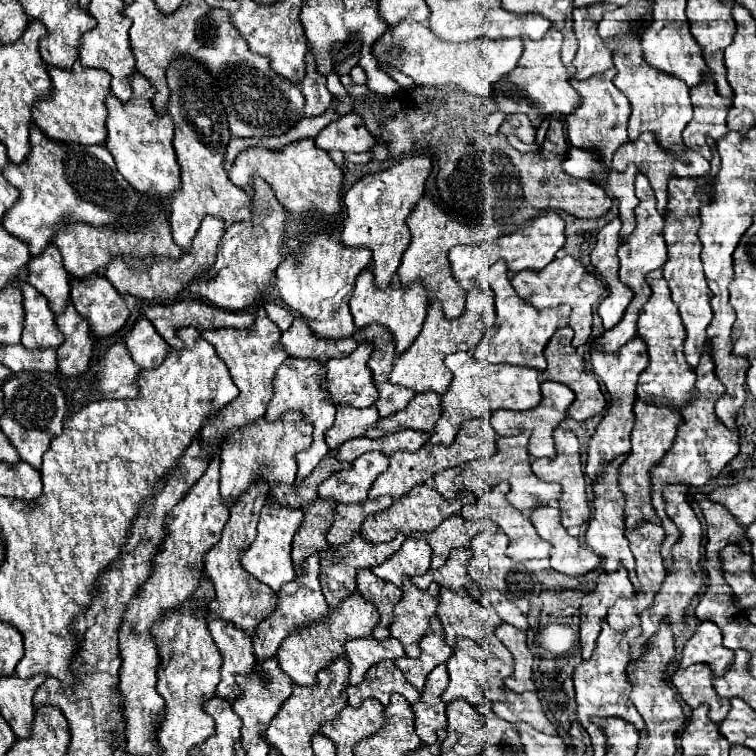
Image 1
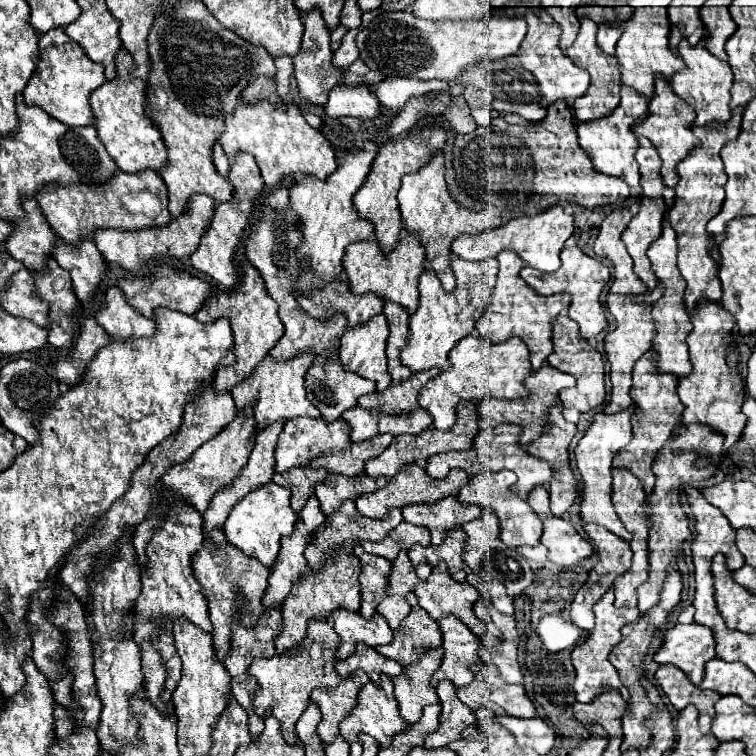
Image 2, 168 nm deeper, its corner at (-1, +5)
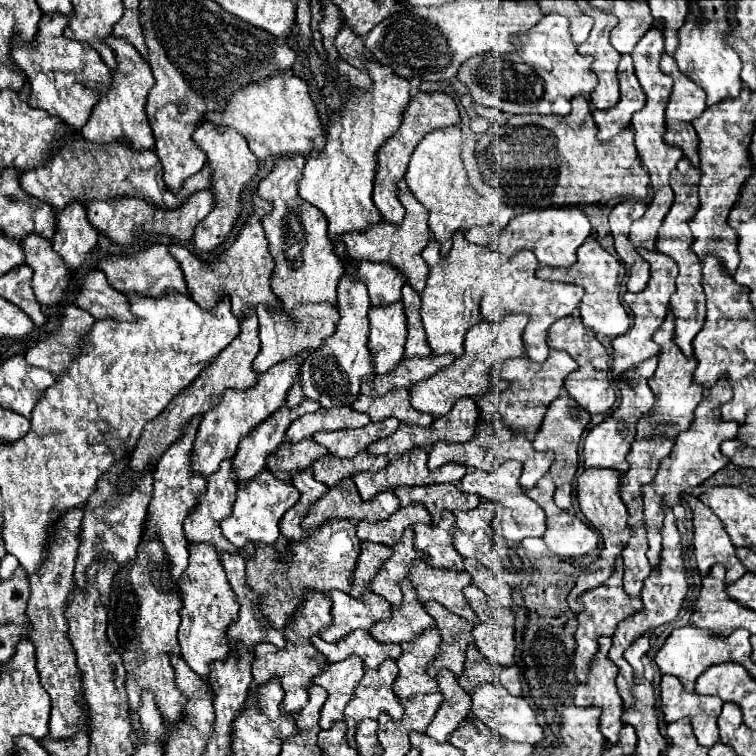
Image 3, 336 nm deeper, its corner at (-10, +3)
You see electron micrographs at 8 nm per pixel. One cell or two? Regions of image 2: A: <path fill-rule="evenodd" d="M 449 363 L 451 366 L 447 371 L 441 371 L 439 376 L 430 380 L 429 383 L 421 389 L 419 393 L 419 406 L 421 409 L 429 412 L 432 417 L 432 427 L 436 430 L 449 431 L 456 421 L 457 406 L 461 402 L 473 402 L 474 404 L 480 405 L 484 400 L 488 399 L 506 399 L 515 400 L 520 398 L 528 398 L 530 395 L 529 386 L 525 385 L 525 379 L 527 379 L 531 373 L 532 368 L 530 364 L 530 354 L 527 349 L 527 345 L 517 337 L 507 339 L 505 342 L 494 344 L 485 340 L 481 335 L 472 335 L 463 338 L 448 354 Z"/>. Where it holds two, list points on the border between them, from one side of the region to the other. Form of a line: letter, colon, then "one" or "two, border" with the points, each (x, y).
A: one

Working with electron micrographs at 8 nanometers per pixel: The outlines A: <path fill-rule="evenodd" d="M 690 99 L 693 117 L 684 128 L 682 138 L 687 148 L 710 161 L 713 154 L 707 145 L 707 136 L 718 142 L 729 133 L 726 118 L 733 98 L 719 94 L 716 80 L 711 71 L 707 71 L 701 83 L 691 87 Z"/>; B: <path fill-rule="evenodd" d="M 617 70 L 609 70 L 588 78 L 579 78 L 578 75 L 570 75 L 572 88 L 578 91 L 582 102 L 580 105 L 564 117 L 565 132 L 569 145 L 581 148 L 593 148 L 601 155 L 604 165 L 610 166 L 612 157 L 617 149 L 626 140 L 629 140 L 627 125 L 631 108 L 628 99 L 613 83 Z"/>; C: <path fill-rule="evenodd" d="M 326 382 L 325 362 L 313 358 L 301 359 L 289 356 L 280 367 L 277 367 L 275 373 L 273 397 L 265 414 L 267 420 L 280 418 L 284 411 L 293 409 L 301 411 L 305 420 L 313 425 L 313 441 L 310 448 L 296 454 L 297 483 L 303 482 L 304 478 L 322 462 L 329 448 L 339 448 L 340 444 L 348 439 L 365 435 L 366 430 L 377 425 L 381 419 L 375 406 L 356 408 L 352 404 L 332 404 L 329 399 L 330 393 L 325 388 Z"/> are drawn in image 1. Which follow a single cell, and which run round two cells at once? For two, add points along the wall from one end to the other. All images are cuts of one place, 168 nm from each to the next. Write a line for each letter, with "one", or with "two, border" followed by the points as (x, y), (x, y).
A: one
B: one
C: two, border (335, 404), (333, 422), (324, 435), (328, 448)

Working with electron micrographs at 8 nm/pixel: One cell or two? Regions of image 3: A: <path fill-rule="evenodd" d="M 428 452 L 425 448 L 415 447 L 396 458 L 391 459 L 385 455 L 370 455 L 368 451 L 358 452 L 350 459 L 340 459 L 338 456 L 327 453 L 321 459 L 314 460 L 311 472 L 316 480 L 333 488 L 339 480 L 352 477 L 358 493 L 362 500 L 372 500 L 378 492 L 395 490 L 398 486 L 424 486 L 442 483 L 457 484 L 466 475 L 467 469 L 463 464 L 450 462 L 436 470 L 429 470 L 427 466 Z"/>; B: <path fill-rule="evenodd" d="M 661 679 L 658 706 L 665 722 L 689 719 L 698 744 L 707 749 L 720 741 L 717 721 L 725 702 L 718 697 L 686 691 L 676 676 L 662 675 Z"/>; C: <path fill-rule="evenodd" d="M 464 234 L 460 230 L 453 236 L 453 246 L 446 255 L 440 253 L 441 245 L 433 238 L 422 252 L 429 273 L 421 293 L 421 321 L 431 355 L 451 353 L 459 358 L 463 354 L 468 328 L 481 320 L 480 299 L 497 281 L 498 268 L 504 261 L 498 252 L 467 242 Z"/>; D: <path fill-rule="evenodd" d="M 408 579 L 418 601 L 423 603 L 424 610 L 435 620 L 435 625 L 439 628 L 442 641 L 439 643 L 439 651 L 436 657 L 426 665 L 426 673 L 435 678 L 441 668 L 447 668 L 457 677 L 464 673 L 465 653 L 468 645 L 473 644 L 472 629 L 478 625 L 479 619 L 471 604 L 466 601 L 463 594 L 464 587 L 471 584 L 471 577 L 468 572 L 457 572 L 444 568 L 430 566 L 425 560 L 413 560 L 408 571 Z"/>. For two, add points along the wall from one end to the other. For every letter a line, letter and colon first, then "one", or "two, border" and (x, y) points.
A: two, border (391, 459), (379, 470), (360, 470), (350, 476)
B: one
C: one
D: two, border (423, 603), (429, 600), (438, 601), (453, 613), (467, 619), (473, 625)

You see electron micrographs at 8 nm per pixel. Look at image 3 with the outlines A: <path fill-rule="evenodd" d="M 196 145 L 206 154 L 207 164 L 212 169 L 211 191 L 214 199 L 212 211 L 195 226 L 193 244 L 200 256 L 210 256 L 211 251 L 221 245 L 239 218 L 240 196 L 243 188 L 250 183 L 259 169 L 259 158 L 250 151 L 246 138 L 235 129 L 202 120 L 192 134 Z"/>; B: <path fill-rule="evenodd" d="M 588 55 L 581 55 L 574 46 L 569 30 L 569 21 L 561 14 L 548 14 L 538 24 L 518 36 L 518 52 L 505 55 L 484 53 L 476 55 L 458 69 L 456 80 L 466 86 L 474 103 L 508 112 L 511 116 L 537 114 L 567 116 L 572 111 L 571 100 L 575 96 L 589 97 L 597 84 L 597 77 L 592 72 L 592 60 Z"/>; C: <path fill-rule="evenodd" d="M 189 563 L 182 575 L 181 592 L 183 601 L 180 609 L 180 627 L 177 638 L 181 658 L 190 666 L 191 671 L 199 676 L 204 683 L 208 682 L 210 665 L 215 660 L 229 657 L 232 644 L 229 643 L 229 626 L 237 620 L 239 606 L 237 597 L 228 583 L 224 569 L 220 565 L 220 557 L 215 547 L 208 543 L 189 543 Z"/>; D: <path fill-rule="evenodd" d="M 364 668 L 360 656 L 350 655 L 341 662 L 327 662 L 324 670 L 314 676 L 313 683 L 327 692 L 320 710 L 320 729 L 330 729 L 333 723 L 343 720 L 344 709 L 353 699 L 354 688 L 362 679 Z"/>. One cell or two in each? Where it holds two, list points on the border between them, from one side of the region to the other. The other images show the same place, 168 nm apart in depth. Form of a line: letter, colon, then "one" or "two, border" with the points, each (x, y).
A: one
B: one
C: one
D: one

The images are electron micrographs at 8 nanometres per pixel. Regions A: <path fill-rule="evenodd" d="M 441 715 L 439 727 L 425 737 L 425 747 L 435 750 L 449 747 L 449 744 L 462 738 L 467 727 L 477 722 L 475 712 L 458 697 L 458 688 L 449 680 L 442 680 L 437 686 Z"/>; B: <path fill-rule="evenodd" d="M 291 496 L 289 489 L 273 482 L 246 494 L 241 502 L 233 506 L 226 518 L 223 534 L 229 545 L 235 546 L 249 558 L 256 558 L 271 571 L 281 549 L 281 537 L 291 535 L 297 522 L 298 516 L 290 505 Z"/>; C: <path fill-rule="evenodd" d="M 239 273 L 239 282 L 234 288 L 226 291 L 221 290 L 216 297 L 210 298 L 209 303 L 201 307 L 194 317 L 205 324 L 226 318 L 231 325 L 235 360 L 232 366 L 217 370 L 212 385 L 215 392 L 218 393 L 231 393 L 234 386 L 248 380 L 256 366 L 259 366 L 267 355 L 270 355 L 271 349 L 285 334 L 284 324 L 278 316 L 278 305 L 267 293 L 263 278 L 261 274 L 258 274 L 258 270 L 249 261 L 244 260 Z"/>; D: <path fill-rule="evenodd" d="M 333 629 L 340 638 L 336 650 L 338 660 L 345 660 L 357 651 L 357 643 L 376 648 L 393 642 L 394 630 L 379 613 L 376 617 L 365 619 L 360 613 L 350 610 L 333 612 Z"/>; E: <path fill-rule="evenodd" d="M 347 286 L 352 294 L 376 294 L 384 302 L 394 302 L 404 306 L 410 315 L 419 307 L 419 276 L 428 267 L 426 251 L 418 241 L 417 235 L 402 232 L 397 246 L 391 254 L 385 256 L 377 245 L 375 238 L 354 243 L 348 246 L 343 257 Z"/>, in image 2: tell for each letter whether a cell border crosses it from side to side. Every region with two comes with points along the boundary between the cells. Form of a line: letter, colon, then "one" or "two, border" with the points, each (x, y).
A: one
B: one
C: one
D: one
E: one

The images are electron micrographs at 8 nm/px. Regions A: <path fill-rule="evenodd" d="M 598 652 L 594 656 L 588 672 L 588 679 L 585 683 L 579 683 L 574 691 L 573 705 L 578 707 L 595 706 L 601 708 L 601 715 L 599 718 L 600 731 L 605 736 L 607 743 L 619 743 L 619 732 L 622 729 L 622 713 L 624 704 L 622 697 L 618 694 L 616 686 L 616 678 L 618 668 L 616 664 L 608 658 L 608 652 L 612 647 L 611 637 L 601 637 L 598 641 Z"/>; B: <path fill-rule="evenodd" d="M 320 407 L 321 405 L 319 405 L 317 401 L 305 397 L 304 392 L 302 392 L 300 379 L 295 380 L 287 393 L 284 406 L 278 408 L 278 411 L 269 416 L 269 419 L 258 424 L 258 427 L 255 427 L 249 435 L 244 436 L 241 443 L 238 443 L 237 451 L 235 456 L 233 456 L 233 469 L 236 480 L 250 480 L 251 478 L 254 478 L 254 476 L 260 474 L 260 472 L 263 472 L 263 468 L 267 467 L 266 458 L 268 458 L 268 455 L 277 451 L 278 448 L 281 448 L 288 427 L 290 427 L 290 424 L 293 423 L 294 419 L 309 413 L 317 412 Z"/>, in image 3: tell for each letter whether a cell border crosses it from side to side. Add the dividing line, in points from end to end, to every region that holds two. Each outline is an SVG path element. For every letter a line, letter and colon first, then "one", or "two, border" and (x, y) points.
A: one
B: two, border (305, 399), (296, 406), (284, 406)

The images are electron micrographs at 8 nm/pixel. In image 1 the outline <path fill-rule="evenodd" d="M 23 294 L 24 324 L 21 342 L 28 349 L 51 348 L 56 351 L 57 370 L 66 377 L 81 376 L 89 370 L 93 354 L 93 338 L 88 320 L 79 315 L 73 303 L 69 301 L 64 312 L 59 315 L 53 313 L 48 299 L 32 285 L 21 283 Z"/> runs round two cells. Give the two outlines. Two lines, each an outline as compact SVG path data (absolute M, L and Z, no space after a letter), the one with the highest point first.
M21 283L23 294L24 324L21 342L28 349L58 349L64 334L54 322L55 313L48 299L32 285Z
M69 301L64 312L54 316L54 322L64 334L63 343L55 350L57 370L71 378L85 374L91 363L94 341L88 320L80 316Z

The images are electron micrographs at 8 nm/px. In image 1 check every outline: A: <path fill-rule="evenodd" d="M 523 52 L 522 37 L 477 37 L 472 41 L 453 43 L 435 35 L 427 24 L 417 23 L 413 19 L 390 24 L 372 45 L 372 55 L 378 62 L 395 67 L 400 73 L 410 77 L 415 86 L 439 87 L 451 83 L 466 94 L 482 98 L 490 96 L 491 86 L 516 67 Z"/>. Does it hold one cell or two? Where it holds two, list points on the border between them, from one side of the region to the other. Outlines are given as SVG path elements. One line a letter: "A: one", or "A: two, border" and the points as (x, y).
A: one

